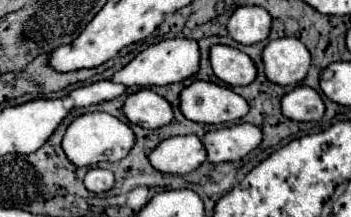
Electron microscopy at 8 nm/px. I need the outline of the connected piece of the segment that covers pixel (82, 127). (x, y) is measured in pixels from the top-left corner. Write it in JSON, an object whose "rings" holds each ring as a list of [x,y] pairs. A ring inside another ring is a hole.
{"rings":[[[85,113],[81,117],[77,117],[65,131],[63,137],[63,149],[67,153],[67,157],[71,159],[71,163],[75,163],[77,167],[89,167],[89,165],[97,165],[101,161],[121,161],[123,157],[129,155],[131,147],[135,145],[135,133],[133,129],[123,123],[121,119],[109,115],[109,113]]]}

